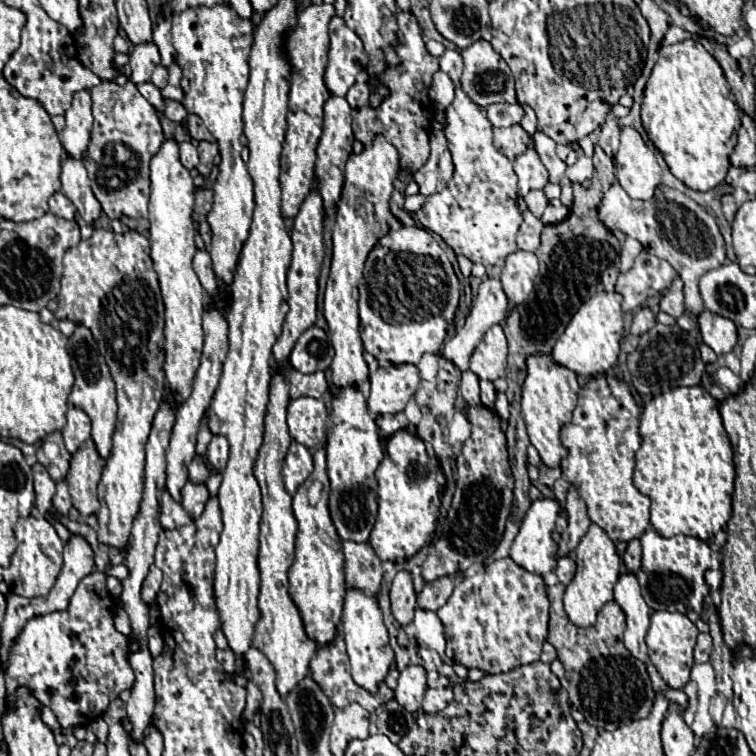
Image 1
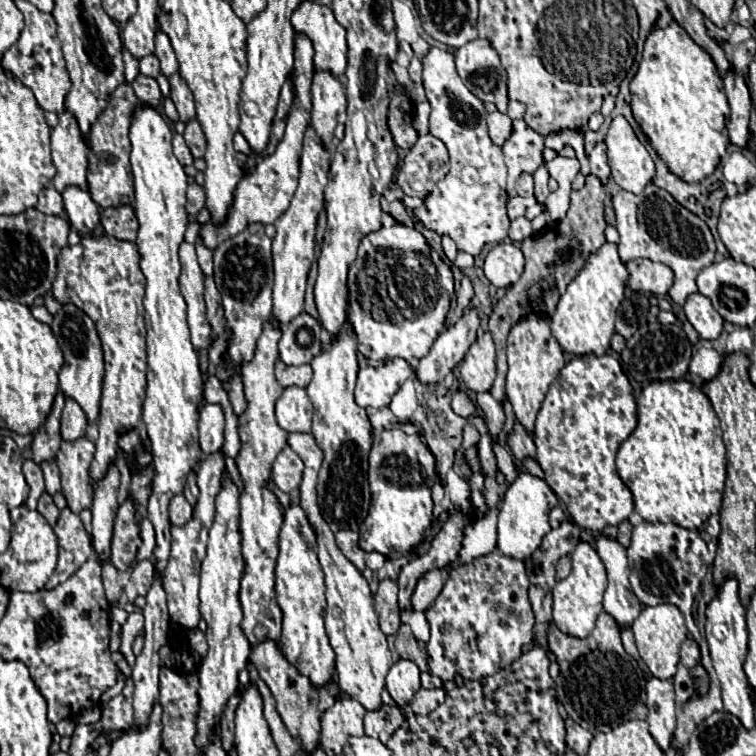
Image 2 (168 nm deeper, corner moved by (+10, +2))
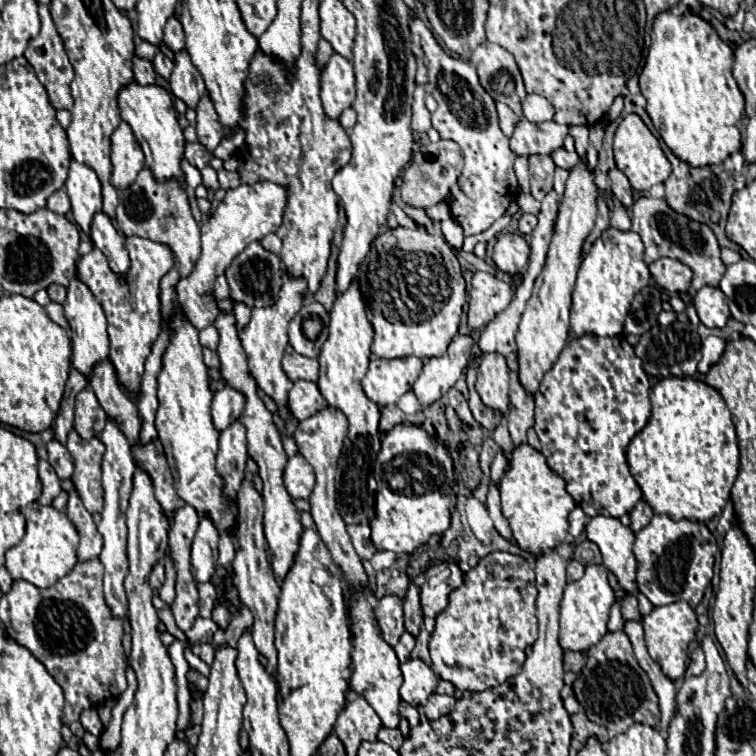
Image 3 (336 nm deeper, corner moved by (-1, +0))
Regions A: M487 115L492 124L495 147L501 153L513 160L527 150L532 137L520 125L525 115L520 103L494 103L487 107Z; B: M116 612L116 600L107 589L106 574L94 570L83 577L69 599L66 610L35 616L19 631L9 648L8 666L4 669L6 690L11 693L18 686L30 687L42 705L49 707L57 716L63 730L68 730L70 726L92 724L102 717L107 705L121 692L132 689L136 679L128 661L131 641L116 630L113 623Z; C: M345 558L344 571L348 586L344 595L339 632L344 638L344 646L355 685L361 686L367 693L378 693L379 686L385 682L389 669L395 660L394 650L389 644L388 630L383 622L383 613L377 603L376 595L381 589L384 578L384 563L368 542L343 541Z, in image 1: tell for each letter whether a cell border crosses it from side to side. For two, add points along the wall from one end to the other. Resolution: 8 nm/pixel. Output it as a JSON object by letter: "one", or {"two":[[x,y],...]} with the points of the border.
{"A":{"two":[[519,124],[505,126],[492,127]]},"B":"one","C":{"two":[[348,588],[352,586],[358,587],[367,594],[375,596]]}}

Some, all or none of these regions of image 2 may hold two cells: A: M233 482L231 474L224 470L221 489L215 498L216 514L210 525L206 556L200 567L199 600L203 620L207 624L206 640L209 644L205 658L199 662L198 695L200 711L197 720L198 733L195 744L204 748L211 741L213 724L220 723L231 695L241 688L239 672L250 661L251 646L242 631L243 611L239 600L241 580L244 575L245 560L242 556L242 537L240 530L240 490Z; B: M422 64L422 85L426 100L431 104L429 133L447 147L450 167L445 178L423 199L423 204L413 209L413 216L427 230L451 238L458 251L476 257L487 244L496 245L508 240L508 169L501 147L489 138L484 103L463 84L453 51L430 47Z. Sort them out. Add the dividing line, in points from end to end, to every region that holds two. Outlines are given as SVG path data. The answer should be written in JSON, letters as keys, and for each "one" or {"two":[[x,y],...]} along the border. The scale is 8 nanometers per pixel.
{"A":"one","B":"one"}

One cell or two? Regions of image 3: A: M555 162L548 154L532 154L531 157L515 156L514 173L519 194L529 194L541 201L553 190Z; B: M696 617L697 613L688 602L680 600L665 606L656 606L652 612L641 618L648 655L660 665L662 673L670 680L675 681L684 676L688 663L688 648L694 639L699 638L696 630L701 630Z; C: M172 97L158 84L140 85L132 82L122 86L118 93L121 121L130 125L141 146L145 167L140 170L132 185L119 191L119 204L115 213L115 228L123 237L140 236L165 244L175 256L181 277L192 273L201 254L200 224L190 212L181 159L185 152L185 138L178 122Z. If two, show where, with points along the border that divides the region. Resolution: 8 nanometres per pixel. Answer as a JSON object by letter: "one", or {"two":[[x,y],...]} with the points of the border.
{"A":{"two":[[528,157],[528,184],[531,192]]},"B":"one","C":{"two":[[145,167],[159,179],[175,178],[184,187]]}}

